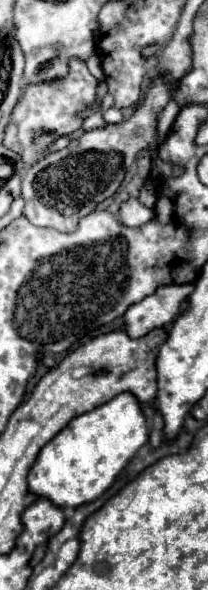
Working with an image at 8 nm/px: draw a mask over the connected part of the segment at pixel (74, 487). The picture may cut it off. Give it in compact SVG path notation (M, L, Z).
M118 394L114 400L74 418L40 452L28 476L28 490L50 500L58 508L78 508L94 502L106 492L134 454L148 444L148 424L138 400L132 394Z

